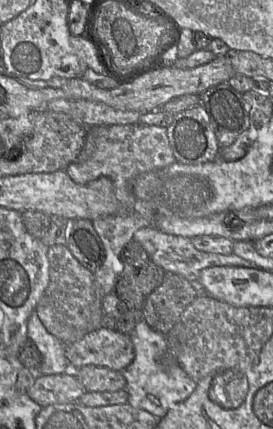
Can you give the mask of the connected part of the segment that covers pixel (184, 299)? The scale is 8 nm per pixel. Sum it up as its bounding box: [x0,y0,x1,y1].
[141,272,197,335]

